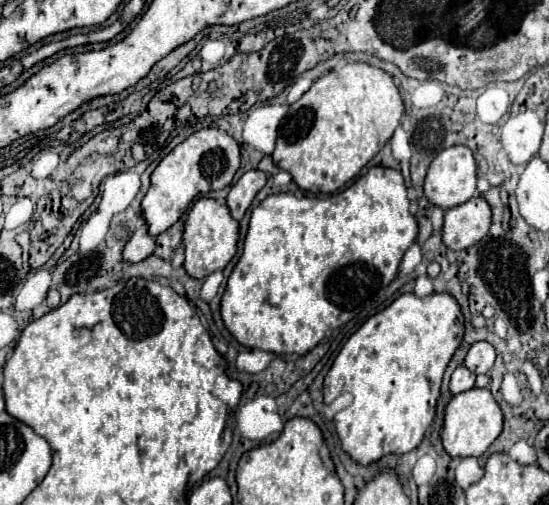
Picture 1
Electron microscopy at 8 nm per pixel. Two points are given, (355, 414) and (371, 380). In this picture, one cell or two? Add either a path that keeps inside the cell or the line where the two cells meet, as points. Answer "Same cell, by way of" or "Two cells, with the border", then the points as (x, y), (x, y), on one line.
Same cell, by way of (380, 400)

